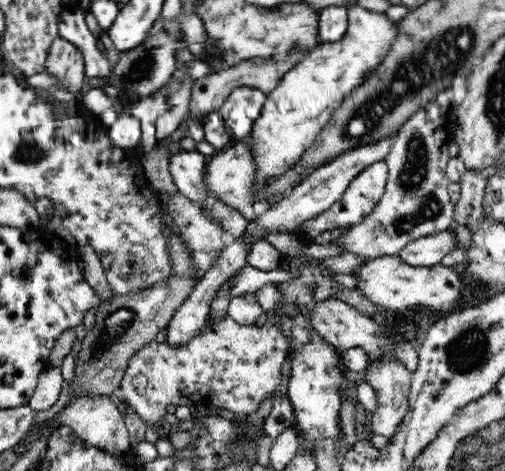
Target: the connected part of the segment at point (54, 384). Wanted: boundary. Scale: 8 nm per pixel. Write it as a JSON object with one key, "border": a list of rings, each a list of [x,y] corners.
{"border":[[[50,366],[38,376],[37,390],[29,401],[28,407],[34,411],[44,411],[56,404],[62,392],[60,367]]]}

